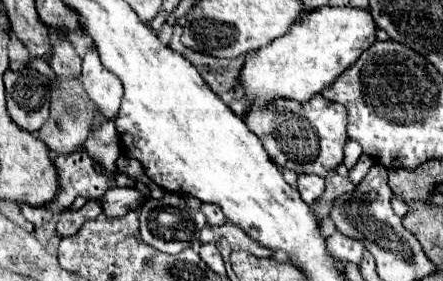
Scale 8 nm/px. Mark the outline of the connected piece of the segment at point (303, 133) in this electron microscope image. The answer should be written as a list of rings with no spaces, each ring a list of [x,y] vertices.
[[[313,95],[309,101],[299,103],[295,99],[271,99],[267,105],[255,105],[245,113],[247,127],[261,139],[269,157],[297,175],[321,175],[327,177],[343,161],[343,147],[347,143],[347,111],[341,103],[327,101],[323,95]]]

